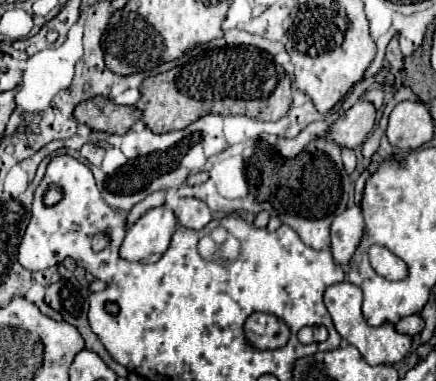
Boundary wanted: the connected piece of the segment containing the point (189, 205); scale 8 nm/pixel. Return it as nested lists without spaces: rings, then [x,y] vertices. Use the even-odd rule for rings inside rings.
[[[180,198],[180,204],[174,210],[174,214],[180,226],[190,228],[190,230],[202,230],[212,220],[210,208],[202,200],[196,200],[196,198]]]

